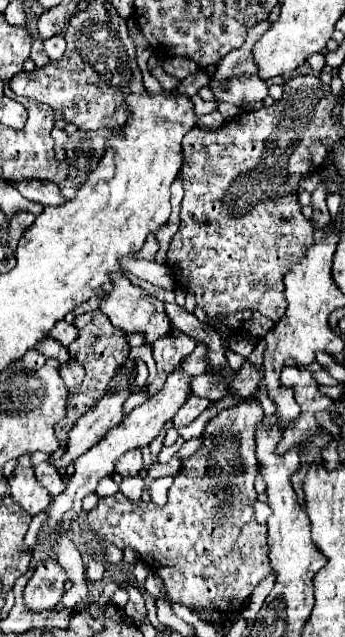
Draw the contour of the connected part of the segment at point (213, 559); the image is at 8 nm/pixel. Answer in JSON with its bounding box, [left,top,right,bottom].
[87,398,271,618]

